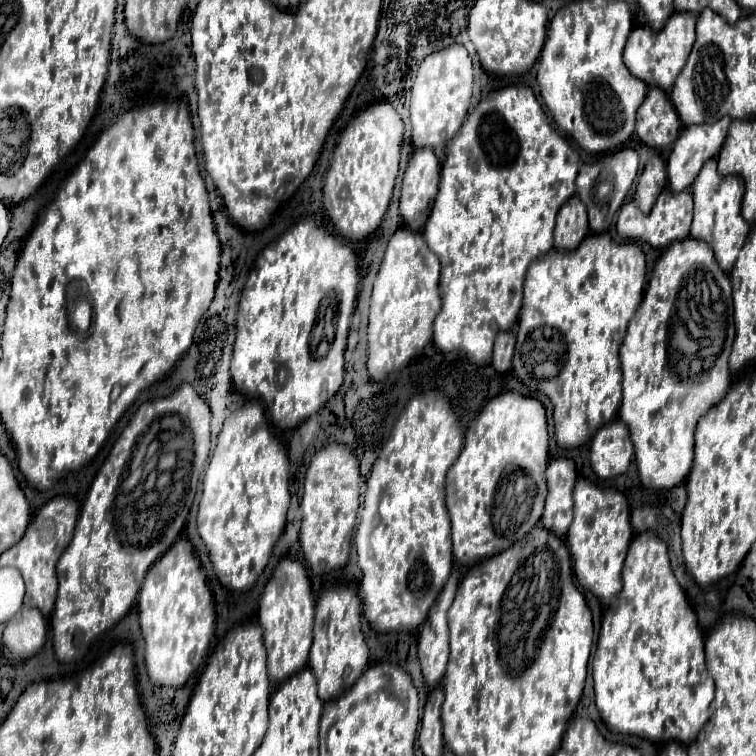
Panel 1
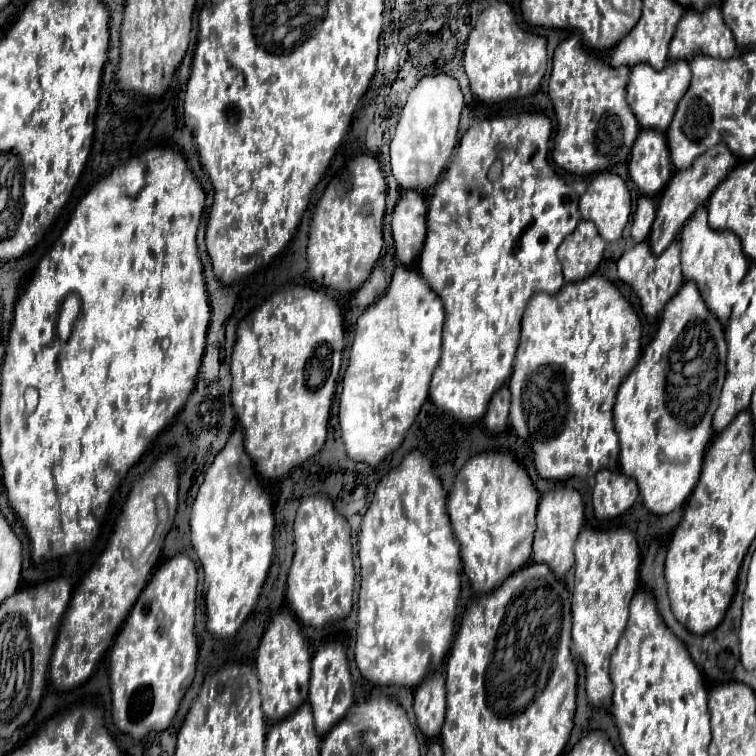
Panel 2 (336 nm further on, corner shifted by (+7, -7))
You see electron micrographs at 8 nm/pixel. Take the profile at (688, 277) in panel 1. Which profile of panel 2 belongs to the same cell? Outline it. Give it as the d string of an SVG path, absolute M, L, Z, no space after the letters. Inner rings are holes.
M684 280L676 296L668 300L662 310L658 330L650 344L644 348L634 370L622 380L616 406L614 406L614 424L620 438L620 470L626 476L632 476L638 482L640 496L646 508L654 514L670 514L682 506L696 480L700 476L702 458L708 442L712 440L712 414L716 410L720 388L726 376L726 340L720 320L708 310L702 300L698 286L690 280Z

